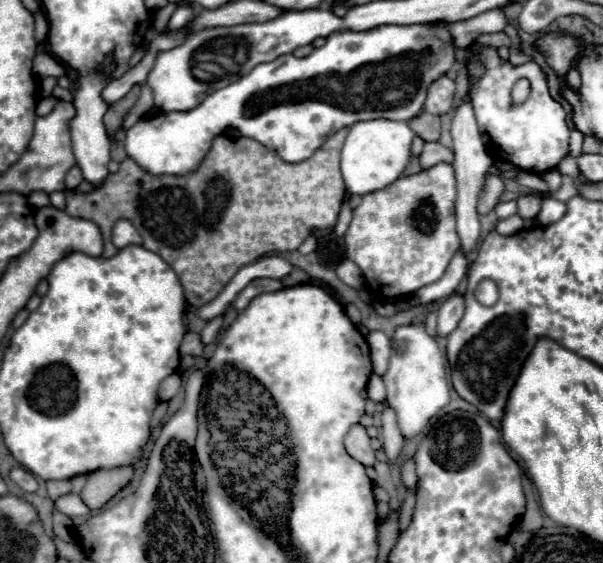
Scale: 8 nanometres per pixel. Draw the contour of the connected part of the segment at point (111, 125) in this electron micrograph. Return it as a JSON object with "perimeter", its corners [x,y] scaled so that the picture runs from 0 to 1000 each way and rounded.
{"perimeter":[[[222,151],[222,155],[212,162],[209,172],[202,172],[199,179],[192,179],[192,183],[186,183],[186,187],[179,190],[179,197],[172,201],[172,222],[176,222],[179,236],[189,236],[189,233],[199,229],[209,201],[212,201],[216,190],[226,183],[229,169],[232,169],[232,151]]]}

